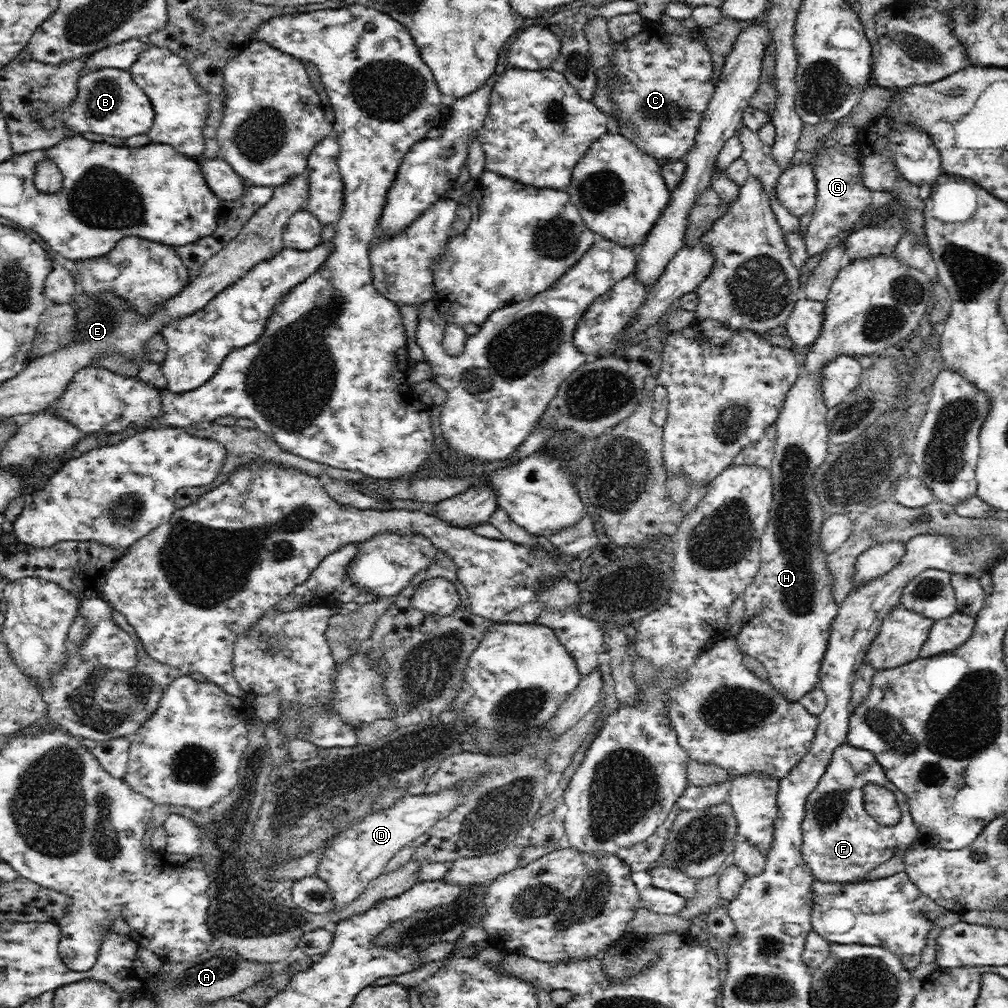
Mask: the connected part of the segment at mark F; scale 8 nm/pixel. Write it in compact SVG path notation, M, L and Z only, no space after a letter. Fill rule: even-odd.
M847 742L833 750L830 764L828 764L826 772L820 778L816 788L808 795L805 807L805 817L801 824L803 836L801 852L803 860L811 869L815 880L830 883L850 883L862 880L870 871L889 861L900 850L907 849L917 839L918 829L914 824L906 795L888 780L884 768L872 752L852 746ZM868 784L885 786L895 794L902 813L898 824L894 826L881 825L873 817L866 816L864 786L868 786Z

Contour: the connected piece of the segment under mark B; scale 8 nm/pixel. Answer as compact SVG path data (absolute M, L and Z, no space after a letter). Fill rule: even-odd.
M102 68L88 72L78 78L78 94L74 102L56 112L64 127L74 134L96 132L96 134L130 138L144 134L154 124L154 109L146 93L134 82L129 70Z

